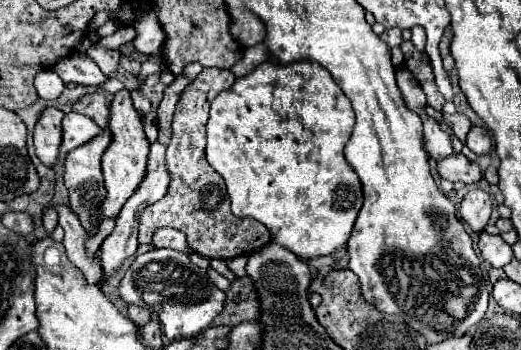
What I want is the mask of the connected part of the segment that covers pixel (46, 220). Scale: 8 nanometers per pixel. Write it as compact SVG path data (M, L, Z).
M50 206L50 210L44 212L44 216L42 216L42 224L44 224L44 228L46 228L48 234L52 234L52 230L56 228L56 224L58 224L58 212L56 212L52 206Z

